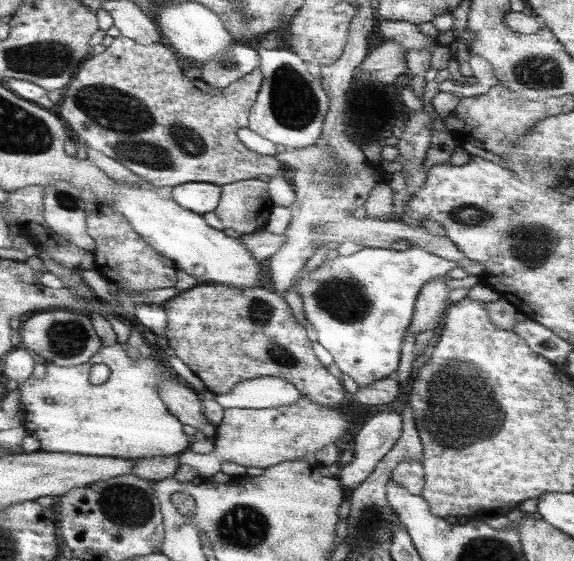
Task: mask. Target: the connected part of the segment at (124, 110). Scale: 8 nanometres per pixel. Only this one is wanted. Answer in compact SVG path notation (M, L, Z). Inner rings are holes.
M122 35L113 38L110 46L98 55L91 54L79 64L78 70L72 77L72 80L65 86L66 94L62 98L60 110L56 112L60 118L66 120L66 126L70 126L70 130L76 132L76 138L87 148L92 148L98 152L103 152L106 156L113 158L116 162L120 162L134 172L135 175L141 176L147 184L156 187L162 191L169 191L170 188L184 184L185 182L209 182L210 184L217 184L222 186L236 181L245 181L250 179L258 179L259 176L272 176L278 170L278 159L276 156L264 156L246 148L236 135L240 128L248 128L249 114L257 99L259 87L262 86L263 74L262 71L256 67L250 74L239 78L229 84L226 88L216 88L213 85L206 83L200 79L189 79L182 72L181 59L175 52L163 45L162 43L154 43L150 45L142 45L134 42L132 39L126 38Z

